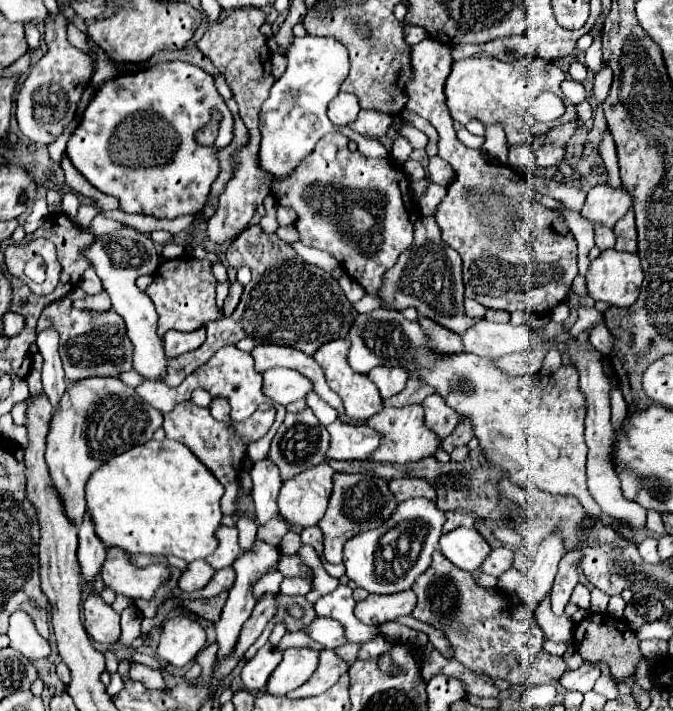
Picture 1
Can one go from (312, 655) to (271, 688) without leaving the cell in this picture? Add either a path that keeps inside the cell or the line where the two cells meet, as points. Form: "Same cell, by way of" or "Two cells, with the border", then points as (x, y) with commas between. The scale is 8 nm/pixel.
Same cell, by way of (290, 670)

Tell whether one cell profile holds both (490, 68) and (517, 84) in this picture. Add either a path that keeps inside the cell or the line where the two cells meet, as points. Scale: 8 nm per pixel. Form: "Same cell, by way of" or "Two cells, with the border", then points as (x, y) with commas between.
Same cell, by way of (514, 88)

